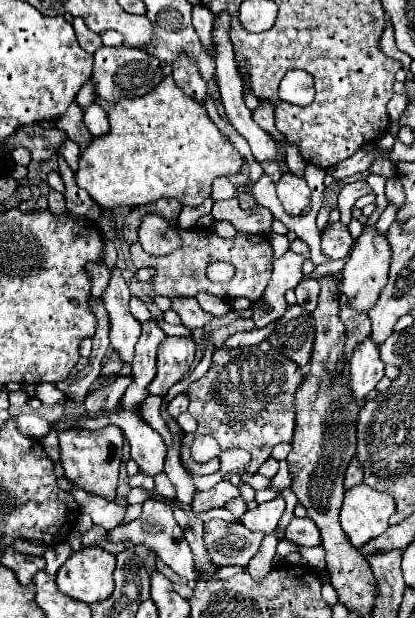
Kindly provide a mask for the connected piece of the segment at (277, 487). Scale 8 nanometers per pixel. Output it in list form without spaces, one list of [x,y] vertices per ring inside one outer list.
[[[281,462],[281,464],[279,464],[279,472],[277,472],[277,476],[271,480],[271,490],[281,492],[281,490],[285,490],[289,484],[291,484],[291,478],[289,478],[287,464]]]

